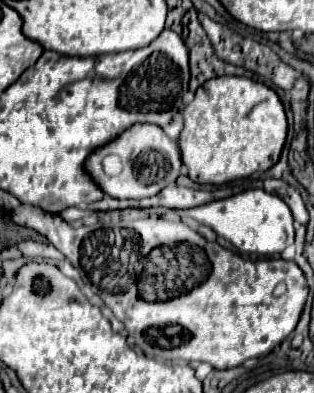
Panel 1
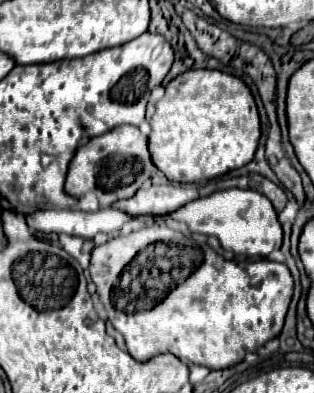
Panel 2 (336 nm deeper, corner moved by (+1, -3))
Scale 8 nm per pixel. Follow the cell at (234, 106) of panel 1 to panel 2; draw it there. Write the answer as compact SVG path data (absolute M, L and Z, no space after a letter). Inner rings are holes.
M189 69L169 81L149 123L151 159L169 181L177 183L205 183L247 165L261 137L260 116L249 87L217 69Z

